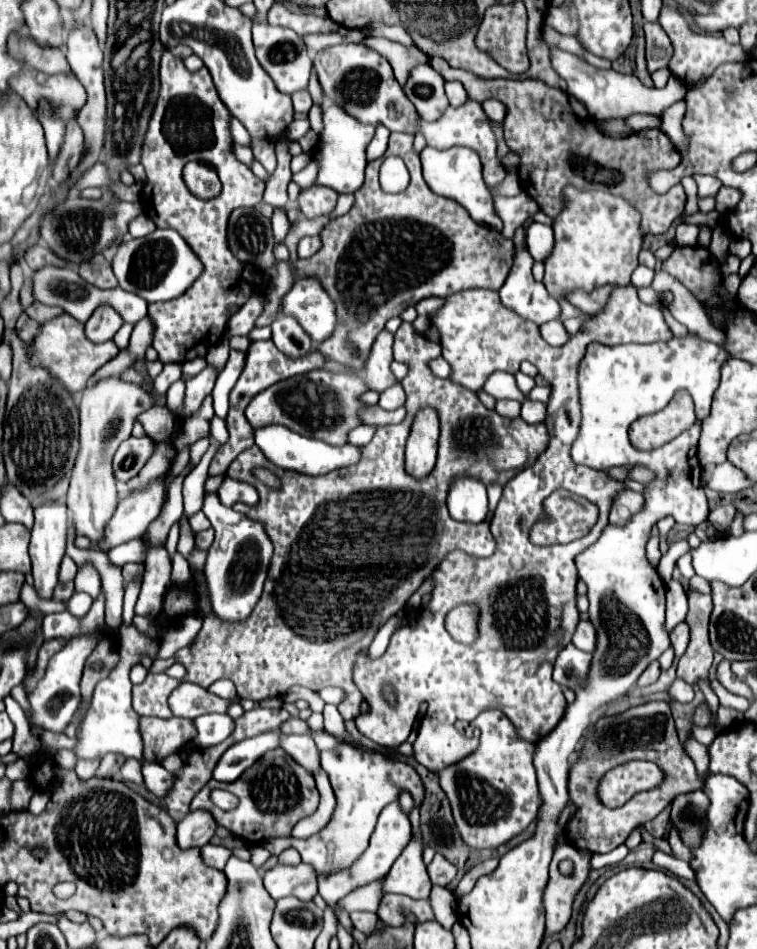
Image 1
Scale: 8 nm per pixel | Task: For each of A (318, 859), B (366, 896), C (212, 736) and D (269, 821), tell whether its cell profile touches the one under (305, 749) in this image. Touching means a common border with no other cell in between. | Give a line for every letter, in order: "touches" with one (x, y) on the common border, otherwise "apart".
A: touches (319, 759)
B: apart
C: apart
D: touches (296, 760)

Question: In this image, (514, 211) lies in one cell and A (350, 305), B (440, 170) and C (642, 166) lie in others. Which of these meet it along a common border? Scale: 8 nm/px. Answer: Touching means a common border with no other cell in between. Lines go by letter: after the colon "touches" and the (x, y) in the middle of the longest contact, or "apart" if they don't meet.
A: touches (505, 237)
B: touches (497, 213)
C: touches (534, 199)

